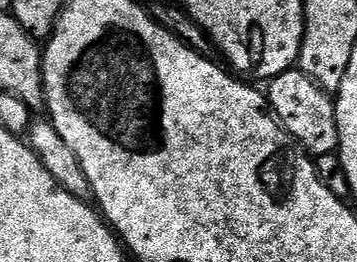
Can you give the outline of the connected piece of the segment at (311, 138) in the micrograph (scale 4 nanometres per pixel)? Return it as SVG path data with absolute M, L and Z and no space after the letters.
M298 66L289 69L287 72L277 74L272 78L265 88L267 104L271 108L275 119L286 132L298 142L300 148L312 157L318 158L335 152L339 146L339 127L337 126L337 114L335 113L335 101L332 93L326 92L316 80L309 74L302 72Z

